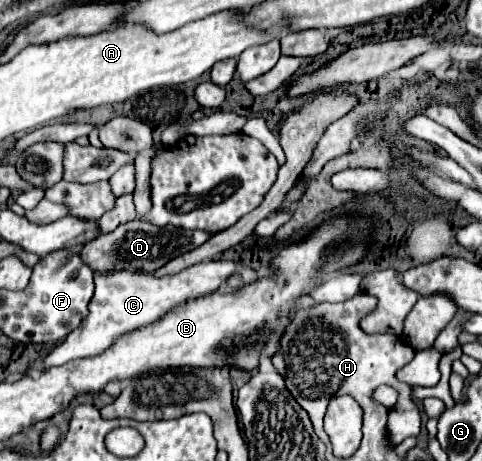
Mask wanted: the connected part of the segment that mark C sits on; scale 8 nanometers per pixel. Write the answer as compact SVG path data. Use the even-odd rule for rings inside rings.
M212 260L212 262L194 264L192 268L186 268L180 274L164 276L164 278L154 278L148 274L126 272L126 270L120 270L116 274L94 272L96 292L90 300L90 314L82 320L82 324L76 330L72 330L66 336L64 342L60 342L42 360L42 368L46 370L52 366L62 366L62 364L78 360L78 358L98 356L104 350L108 350L118 336L124 336L128 332L154 324L156 320L166 316L178 304L186 304L188 300L194 300L194 298L206 296L210 292L216 292L220 288L226 288L226 280L234 272L236 272L236 264L228 262L228 260Z

